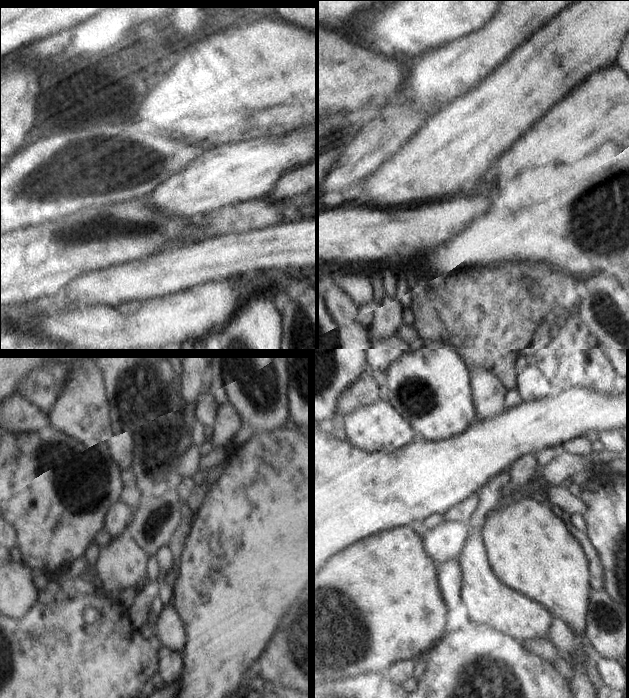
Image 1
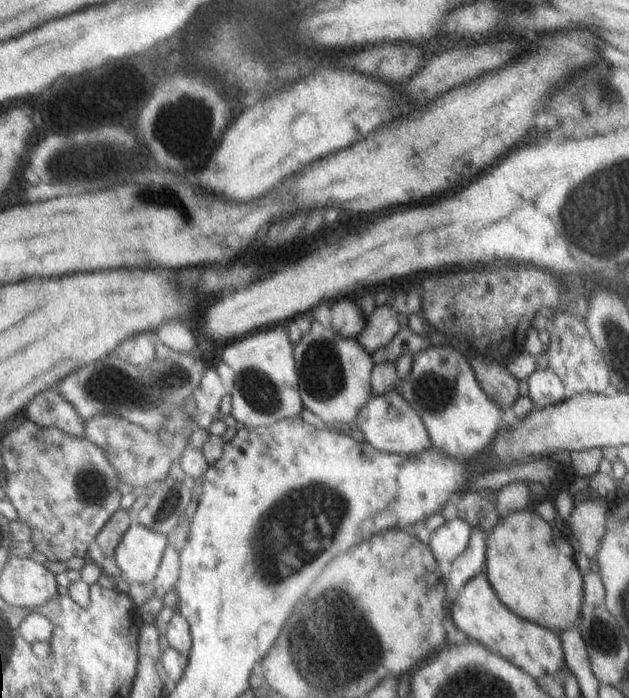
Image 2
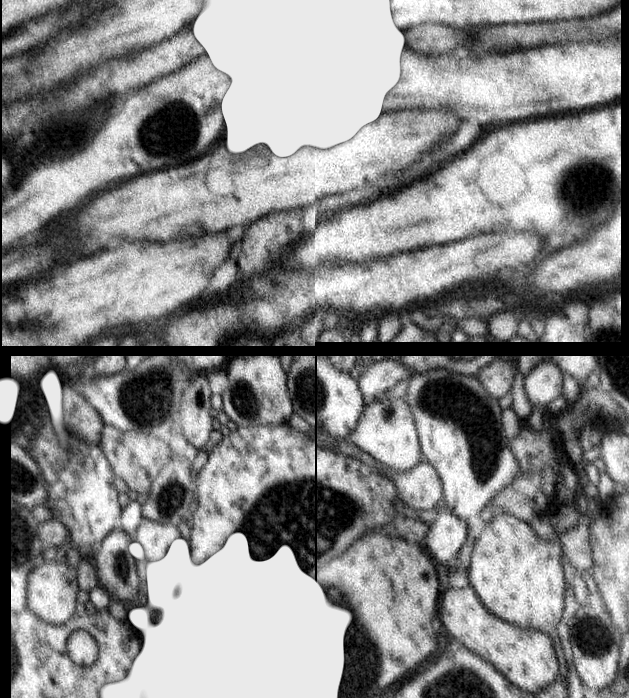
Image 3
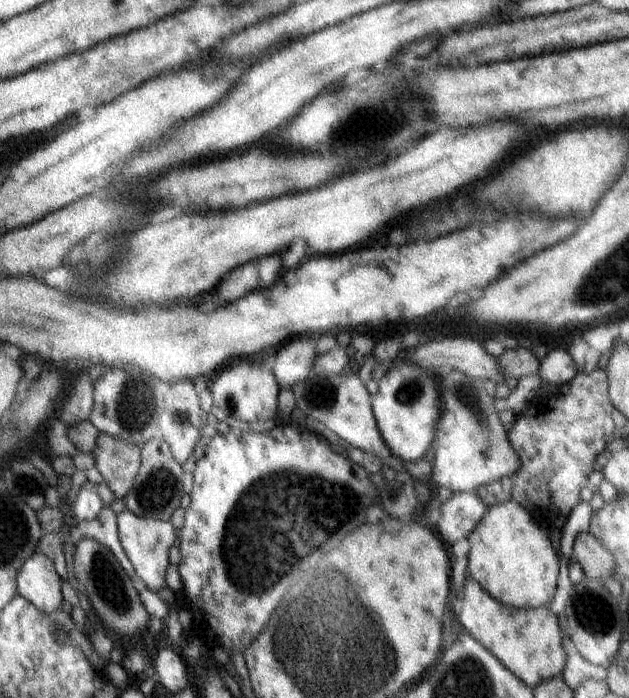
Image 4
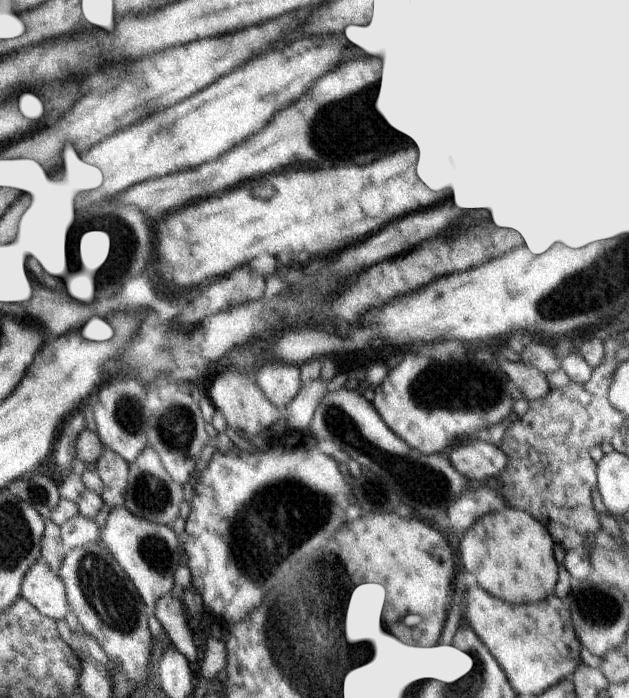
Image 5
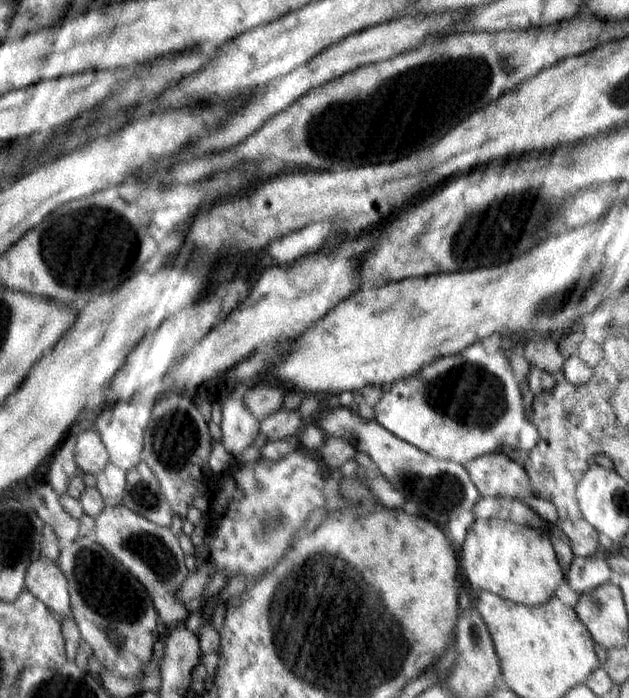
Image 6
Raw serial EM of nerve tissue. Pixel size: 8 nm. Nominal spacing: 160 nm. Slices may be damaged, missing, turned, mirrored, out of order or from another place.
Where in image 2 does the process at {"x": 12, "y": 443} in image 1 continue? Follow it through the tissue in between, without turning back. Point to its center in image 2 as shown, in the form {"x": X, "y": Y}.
{"x": 65, "y": 493}

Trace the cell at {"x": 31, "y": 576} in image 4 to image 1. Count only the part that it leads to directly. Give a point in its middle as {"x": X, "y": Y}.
{"x": 9, "y": 589}

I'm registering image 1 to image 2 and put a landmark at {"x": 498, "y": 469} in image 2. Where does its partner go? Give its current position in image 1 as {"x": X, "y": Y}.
{"x": 494, "y": 459}

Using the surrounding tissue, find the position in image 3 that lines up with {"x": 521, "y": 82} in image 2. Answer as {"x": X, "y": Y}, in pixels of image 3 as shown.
{"x": 501, "y": 70}

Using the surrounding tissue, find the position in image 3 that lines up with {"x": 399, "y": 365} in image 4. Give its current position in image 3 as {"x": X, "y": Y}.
{"x": 395, "y": 378}

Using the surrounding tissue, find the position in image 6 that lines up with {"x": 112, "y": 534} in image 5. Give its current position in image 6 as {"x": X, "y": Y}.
{"x": 115, "y": 532}

